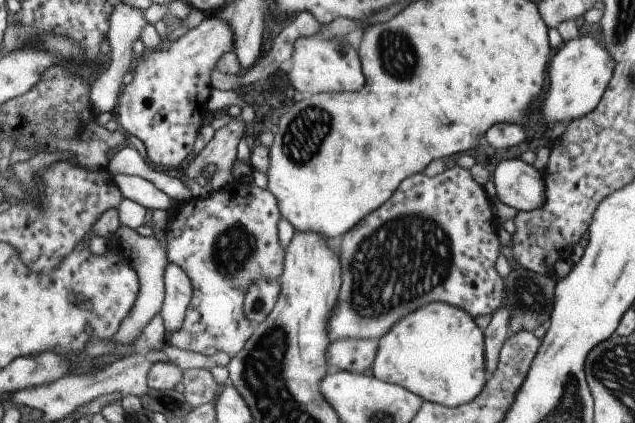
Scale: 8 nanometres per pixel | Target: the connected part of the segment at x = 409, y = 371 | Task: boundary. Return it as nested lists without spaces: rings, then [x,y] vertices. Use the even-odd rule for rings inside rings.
[[[428,302],[426,306],[414,310],[406,318],[400,318],[394,326],[386,330],[376,341],[376,354],[372,360],[369,374],[385,383],[391,383],[412,392],[423,401],[430,401],[446,407],[455,407],[480,394],[486,380],[482,352],[484,336],[465,310],[442,302]]]

